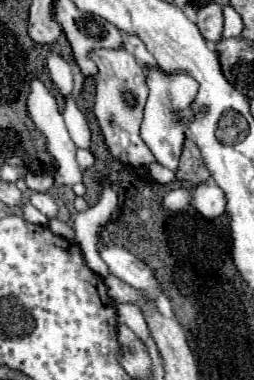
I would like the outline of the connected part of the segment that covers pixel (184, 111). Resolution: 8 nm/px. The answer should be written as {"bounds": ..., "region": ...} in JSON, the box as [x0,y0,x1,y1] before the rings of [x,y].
{"bounds":[142,65,198,171],"region":[[[142,65],[146,75],[146,85],[150,89],[148,101],[144,107],[144,121],[142,121],[142,139],[156,157],[156,161],[168,169],[174,171],[174,165],[178,165],[178,155],[182,153],[184,139],[186,139],[186,127],[194,121],[196,111],[192,109],[192,103],[198,93],[198,81],[190,77],[188,73],[168,73],[154,65]]]}

